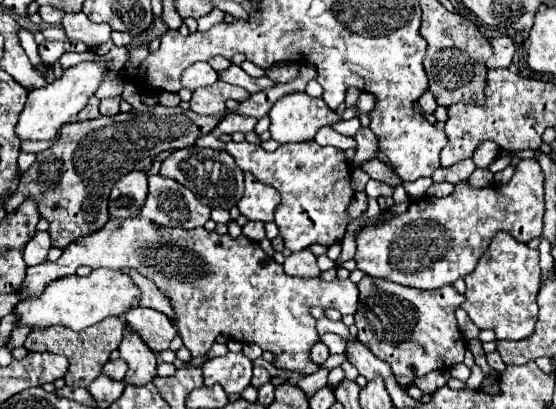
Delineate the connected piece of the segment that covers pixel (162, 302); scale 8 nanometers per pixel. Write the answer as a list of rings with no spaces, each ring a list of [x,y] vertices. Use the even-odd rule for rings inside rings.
[[[124,269],[124,271],[134,279],[134,283],[136,283],[136,285],[140,287],[140,291],[142,291],[140,307],[150,307],[150,309],[160,311],[160,313],[168,315],[168,319],[172,319],[172,323],[176,325],[176,313],[172,311],[172,305],[168,303],[168,297],[162,295],[162,293],[158,291],[158,287],[152,285],[152,281],[146,279],[144,275],[140,275],[138,271],[134,271],[134,269]]]

